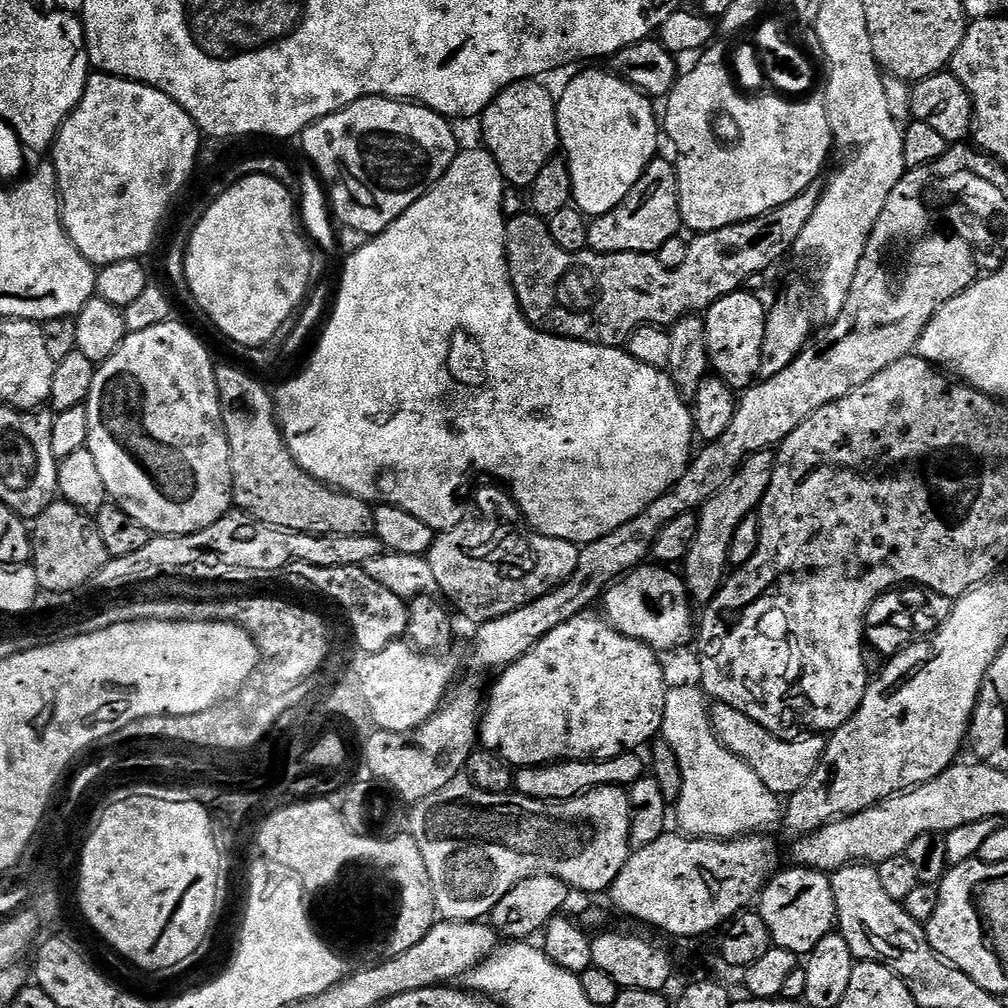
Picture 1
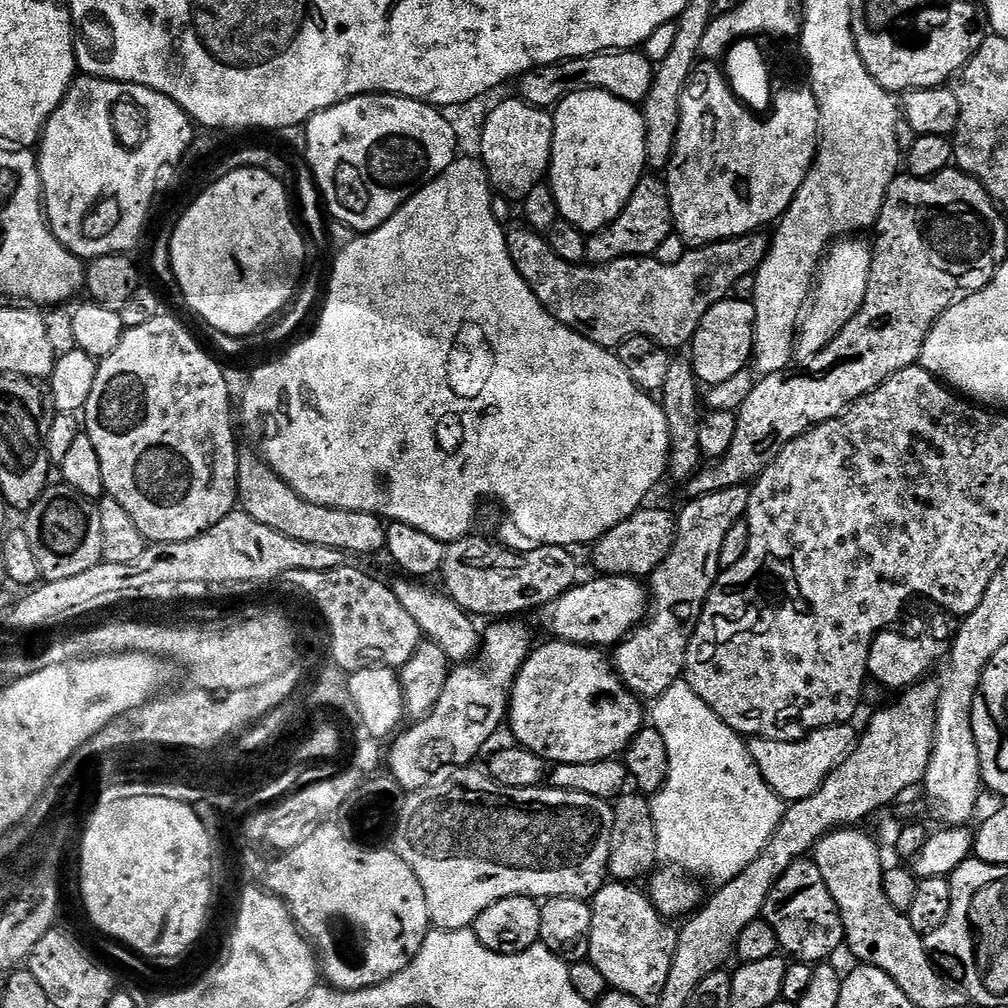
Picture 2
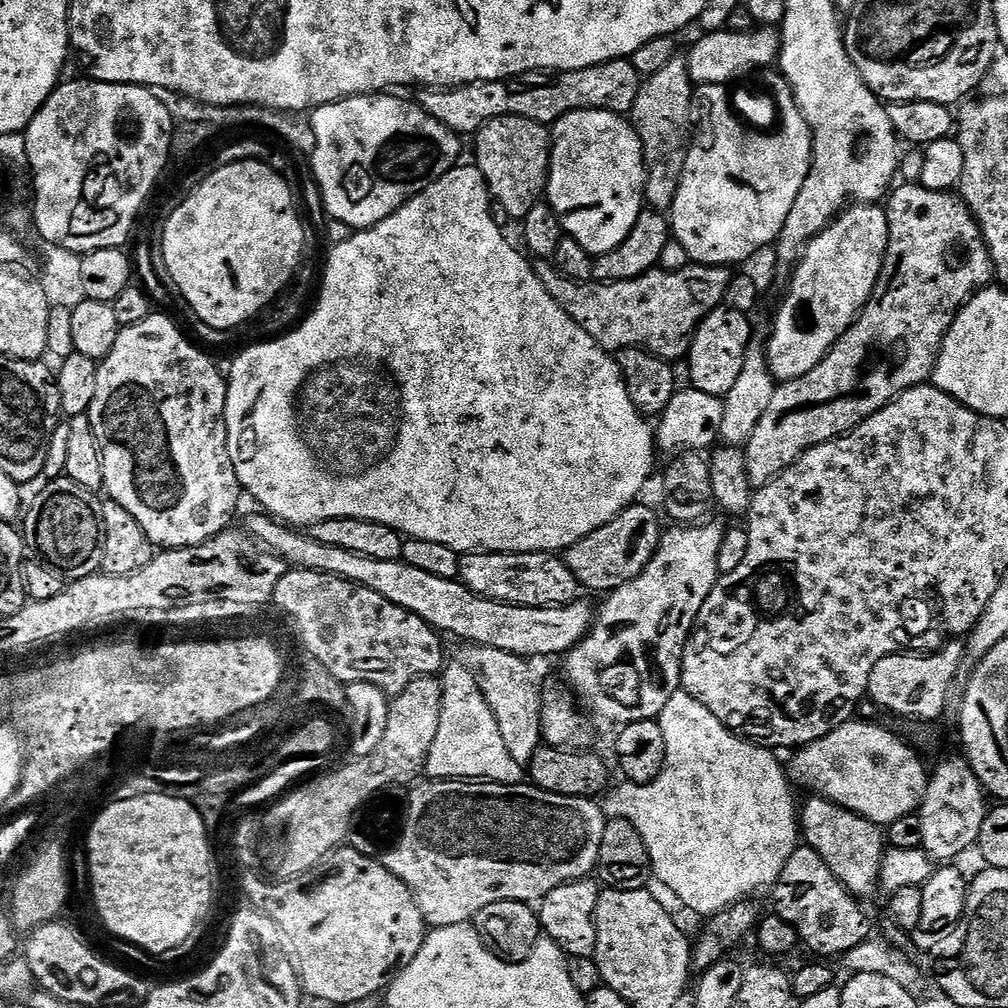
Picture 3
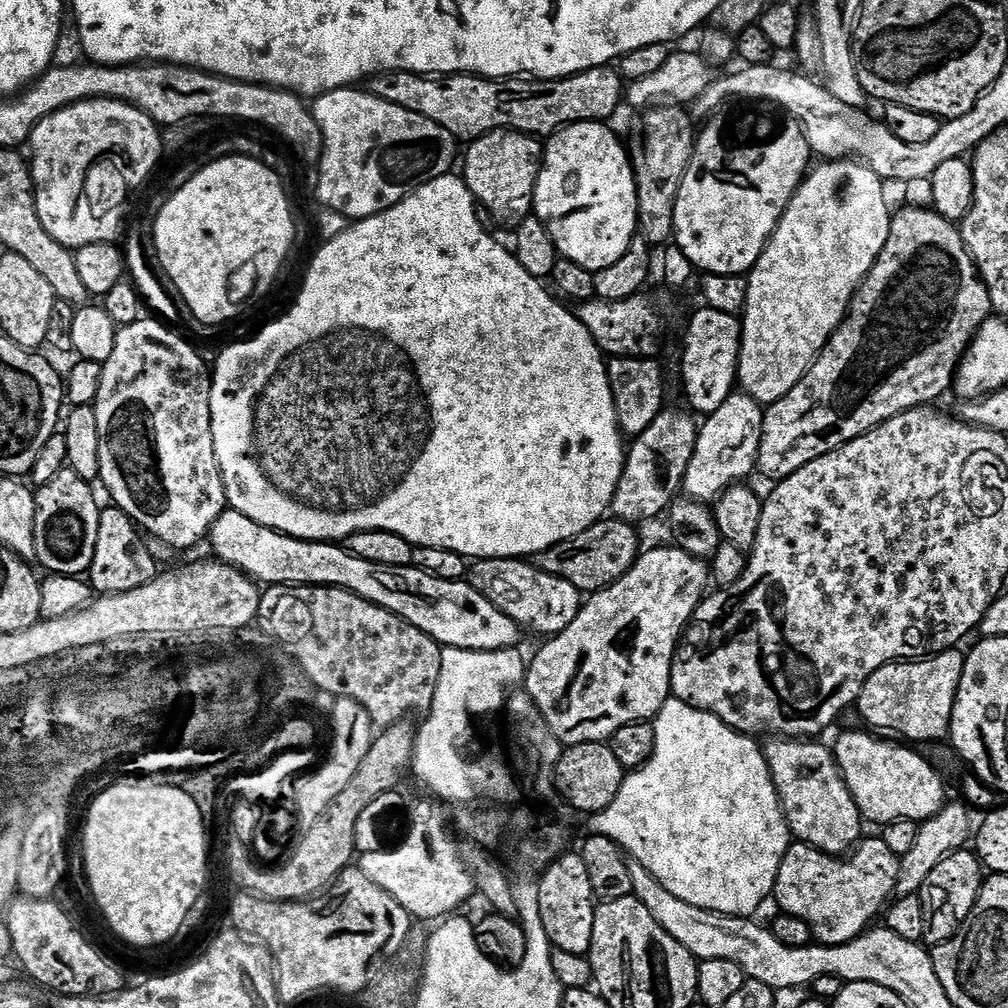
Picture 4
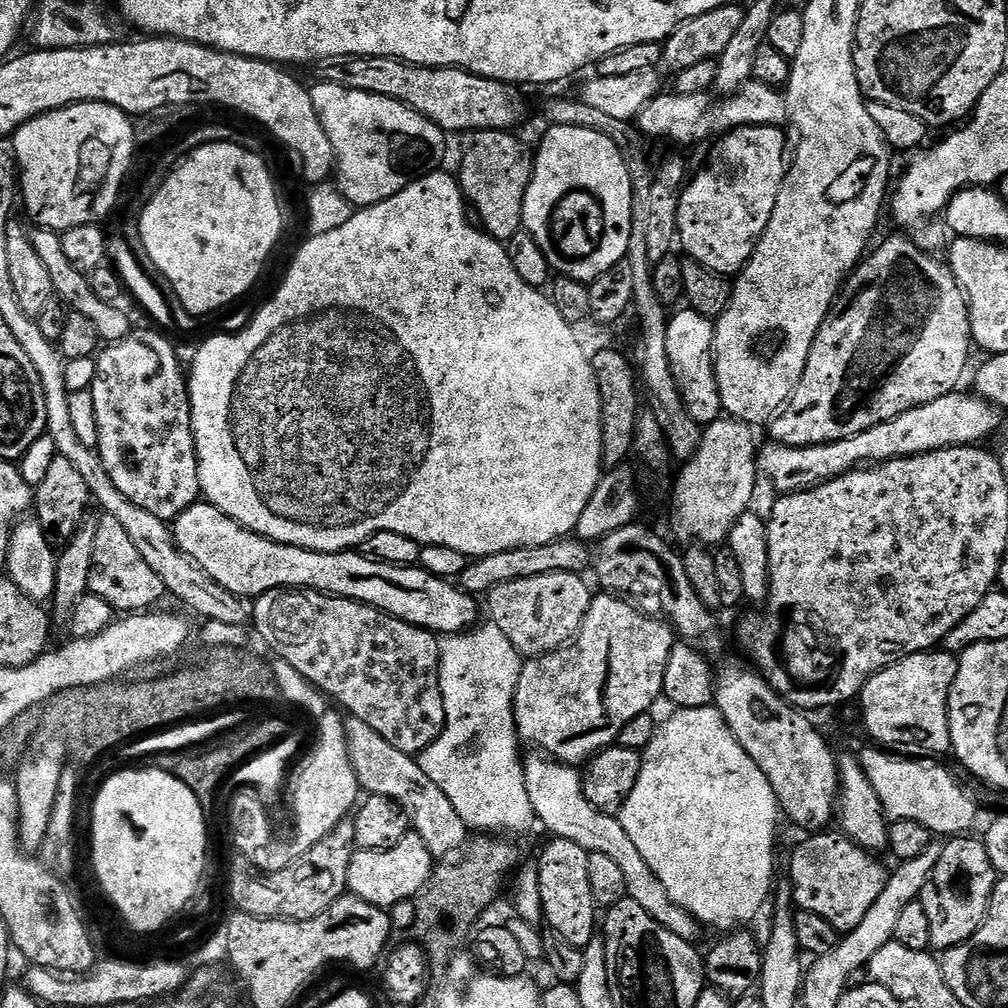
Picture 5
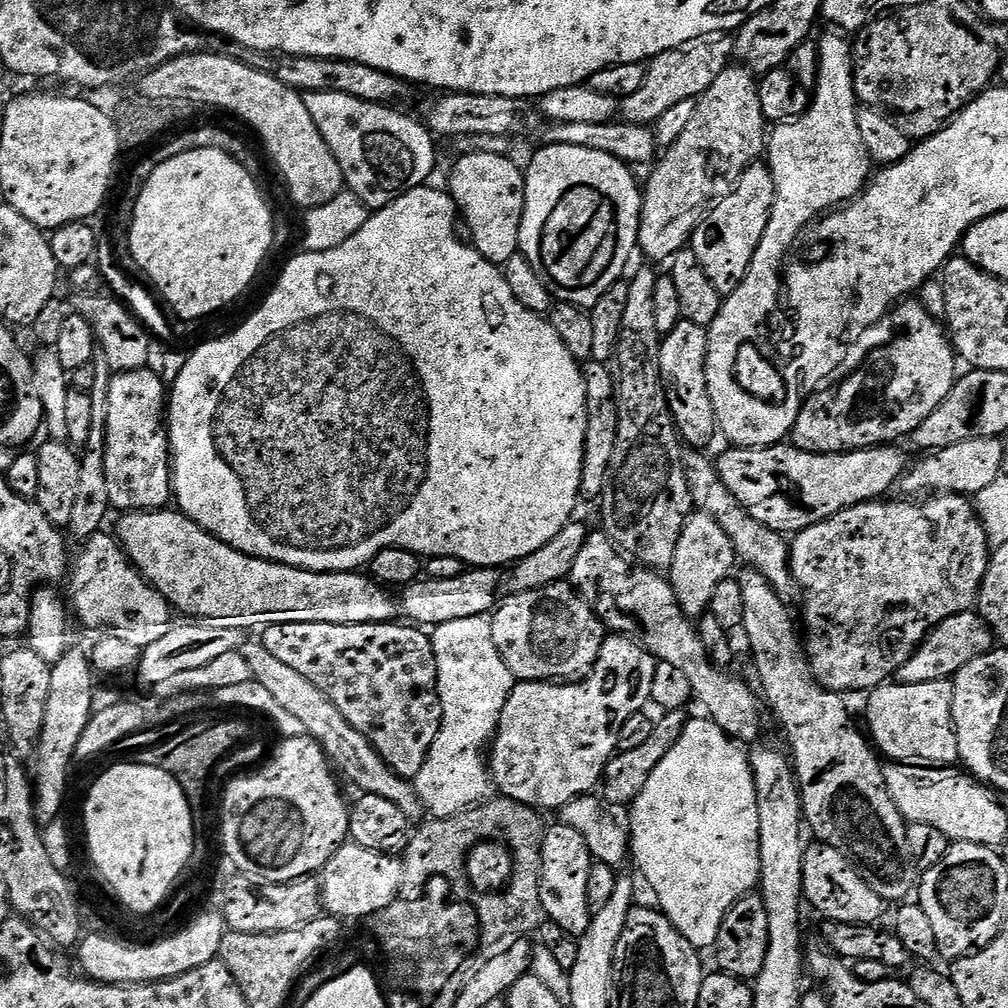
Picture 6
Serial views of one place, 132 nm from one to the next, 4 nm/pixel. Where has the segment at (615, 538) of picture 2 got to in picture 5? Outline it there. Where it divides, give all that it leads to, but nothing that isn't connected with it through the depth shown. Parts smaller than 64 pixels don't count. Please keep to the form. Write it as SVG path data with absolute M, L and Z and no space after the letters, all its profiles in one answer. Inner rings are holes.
M576 538L555 540L542 546L522 546L495 552L489 556L481 556L473 559L468 568L458 578L459 587L480 598L489 592L493 592L498 586L506 582L514 582L518 578L538 578L538 574L550 574L551 572L575 572L583 573L584 567L589 567L590 552L585 545Z

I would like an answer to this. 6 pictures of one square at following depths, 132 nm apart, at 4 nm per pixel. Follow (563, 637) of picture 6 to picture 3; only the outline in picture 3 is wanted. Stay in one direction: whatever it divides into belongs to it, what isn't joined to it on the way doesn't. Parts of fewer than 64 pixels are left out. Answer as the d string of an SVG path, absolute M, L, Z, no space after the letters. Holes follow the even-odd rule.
M474 552L464 554L460 556L458 579L475 596L484 596L487 600L498 600L506 604L517 604L523 608L555 608L558 604L570 604L573 600L577 599L578 593L581 591L580 584L574 578L574 574L570 574L570 570L564 565L563 559L559 555L550 552Z

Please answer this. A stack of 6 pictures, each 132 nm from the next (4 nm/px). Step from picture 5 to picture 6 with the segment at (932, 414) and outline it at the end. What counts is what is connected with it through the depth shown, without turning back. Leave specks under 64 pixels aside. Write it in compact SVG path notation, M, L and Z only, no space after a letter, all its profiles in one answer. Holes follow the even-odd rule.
M779 442L767 446L732 446L729 452L718 457L720 479L729 488L741 506L770 527L787 530L807 528L811 522L832 516L851 504L860 504L866 500L880 498L892 483L905 475L904 452L892 446L859 446L851 450L838 452L820 452L804 446L791 448L788 442Z

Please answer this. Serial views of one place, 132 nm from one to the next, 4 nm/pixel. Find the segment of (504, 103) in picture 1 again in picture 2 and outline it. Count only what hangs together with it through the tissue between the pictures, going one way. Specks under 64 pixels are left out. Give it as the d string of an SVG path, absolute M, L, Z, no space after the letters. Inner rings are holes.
M513 98L502 101L485 118L484 129L480 132L478 156L497 193L509 198L522 198L549 175L553 142L552 112Z

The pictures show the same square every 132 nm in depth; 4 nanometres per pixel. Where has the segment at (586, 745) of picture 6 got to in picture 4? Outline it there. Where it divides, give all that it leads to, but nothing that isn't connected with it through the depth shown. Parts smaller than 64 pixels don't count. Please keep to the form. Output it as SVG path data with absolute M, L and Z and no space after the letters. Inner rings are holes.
M670 546L670 548L652 548L643 553L637 559L636 564L618 582L614 582L608 588L603 588L600 592L591 593L581 603L580 613L562 630L558 635L551 637L540 648L540 653L536 657L531 657L526 668L526 690L532 696L532 701L536 703L540 712L546 718L549 726L554 730L554 734L561 744L571 746L574 744L599 744L611 741L612 736L622 726L627 724L639 724L651 721L660 713L660 708L672 696L672 664L676 661L676 649L688 627L692 622L692 616L696 613L696 607L700 605L710 585L710 568L703 559L691 556L686 550Z

